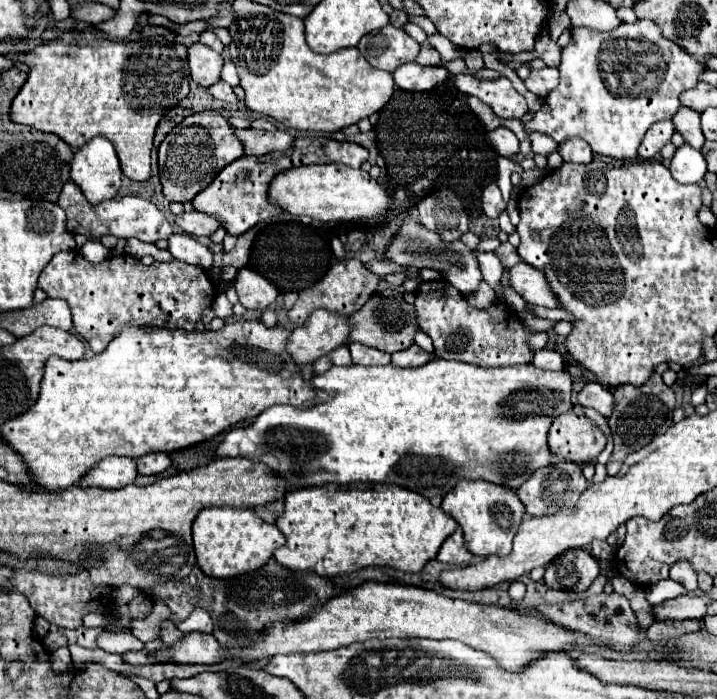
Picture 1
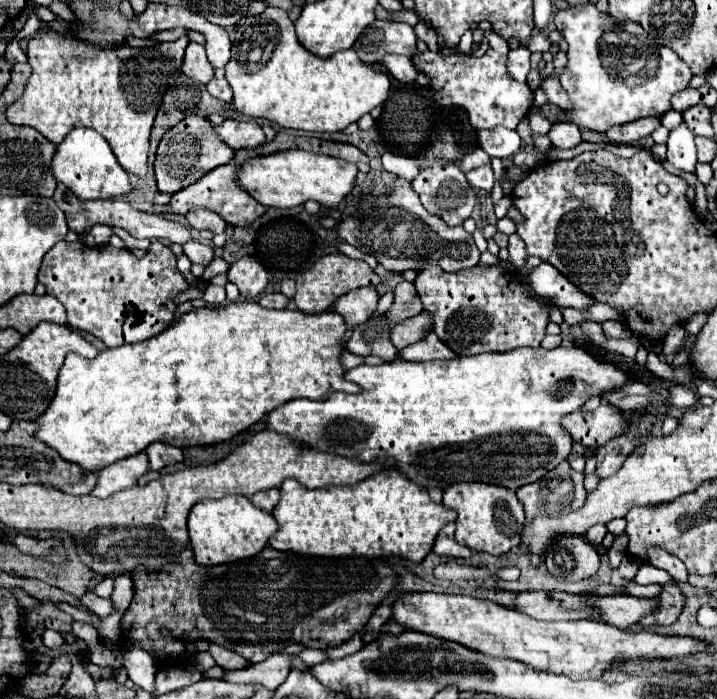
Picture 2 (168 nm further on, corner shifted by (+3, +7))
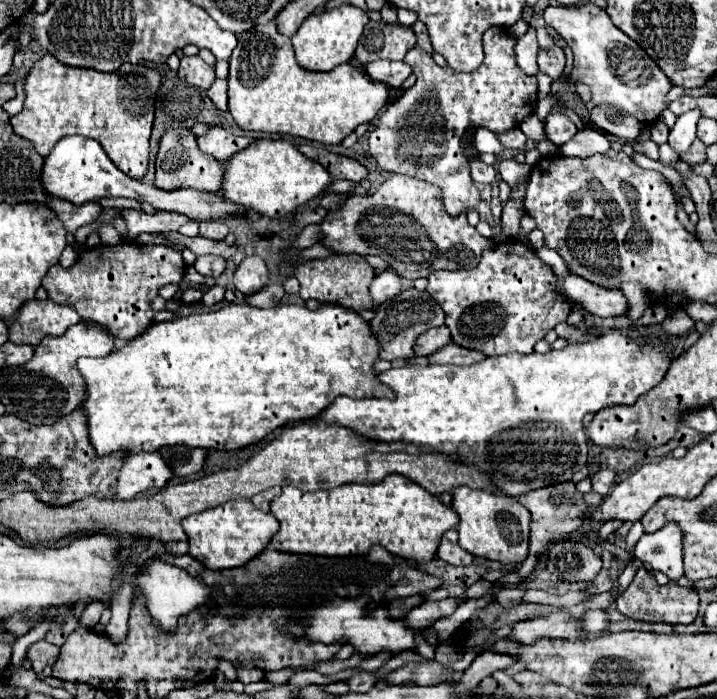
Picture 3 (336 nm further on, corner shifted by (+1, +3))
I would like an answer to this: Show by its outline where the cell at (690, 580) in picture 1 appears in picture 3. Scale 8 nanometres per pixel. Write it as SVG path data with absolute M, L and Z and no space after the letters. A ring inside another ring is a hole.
M675 522L665 524L653 534L643 534L635 544L635 556L651 564L653 570L667 574L671 580L683 576L683 558L681 558L683 532Z

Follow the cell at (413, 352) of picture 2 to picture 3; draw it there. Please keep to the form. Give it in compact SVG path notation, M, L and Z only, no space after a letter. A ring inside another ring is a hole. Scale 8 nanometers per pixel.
M451 342L451 344L447 344L447 348L441 348L439 352L431 354L429 362L431 364L475 364L485 358L487 356L483 352L469 350L469 348L463 348L463 346Z

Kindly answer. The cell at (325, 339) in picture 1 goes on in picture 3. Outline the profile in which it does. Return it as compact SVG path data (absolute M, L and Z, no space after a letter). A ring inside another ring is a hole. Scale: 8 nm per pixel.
M385 270L377 274L371 284L371 296L375 300L375 306L393 298L395 294L399 294L399 290L401 290L401 278L393 270Z

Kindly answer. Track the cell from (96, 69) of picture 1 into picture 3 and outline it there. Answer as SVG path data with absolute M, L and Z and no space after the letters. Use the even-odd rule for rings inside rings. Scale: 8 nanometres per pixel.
M45 54L25 76L25 104L23 110L11 118L11 126L13 132L29 140L41 156L47 156L65 136L79 134L93 138L121 172L139 180L147 172L149 136L159 80L159 72L143 64L123 64L117 72L105 74L87 68L67 68Z

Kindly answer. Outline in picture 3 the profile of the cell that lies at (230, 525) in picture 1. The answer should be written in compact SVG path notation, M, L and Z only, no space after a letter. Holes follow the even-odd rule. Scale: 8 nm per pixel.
M233 498L217 508L187 516L183 520L183 528L189 538L189 554L209 570L223 570L243 566L265 550L279 530L279 520L273 514L265 514L255 508L249 500Z

